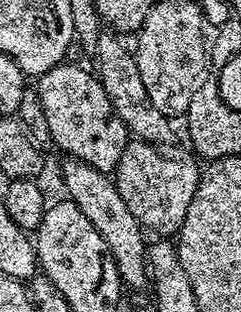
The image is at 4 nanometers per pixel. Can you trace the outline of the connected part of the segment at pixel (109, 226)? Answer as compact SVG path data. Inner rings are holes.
M66 158L63 161L62 184L66 187L65 195L76 206L80 206L84 218L88 218L88 222L96 226L100 238L104 238L104 243L108 245L108 250L116 262L116 270L120 274L123 285L127 289L142 288L145 284L147 287L148 236L142 225L136 222L136 218L132 218L132 210L128 210L124 198L120 198L120 190L116 190L113 179L107 173L96 170L79 160Z

